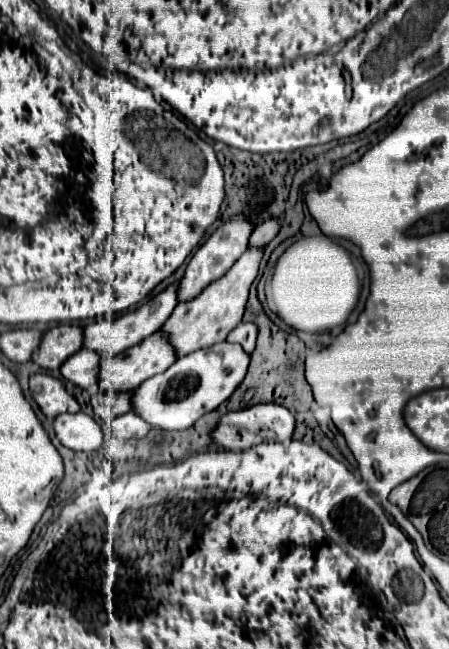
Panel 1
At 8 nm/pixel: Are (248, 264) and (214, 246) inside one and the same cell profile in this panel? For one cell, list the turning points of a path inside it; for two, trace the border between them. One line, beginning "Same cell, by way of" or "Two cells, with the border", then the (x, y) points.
Two cells, with the border (179, 303), (193, 300), (202, 293), (206, 286), (223, 278), (224, 274), (230, 270), (240, 259), (240, 256), (248, 249)

